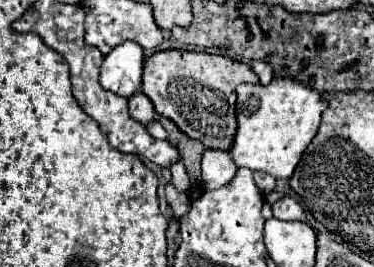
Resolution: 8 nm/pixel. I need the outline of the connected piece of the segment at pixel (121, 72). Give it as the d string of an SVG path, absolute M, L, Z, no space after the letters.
M122 42L108 52L100 66L100 86L118 96L132 96L142 84L144 52L136 42Z

